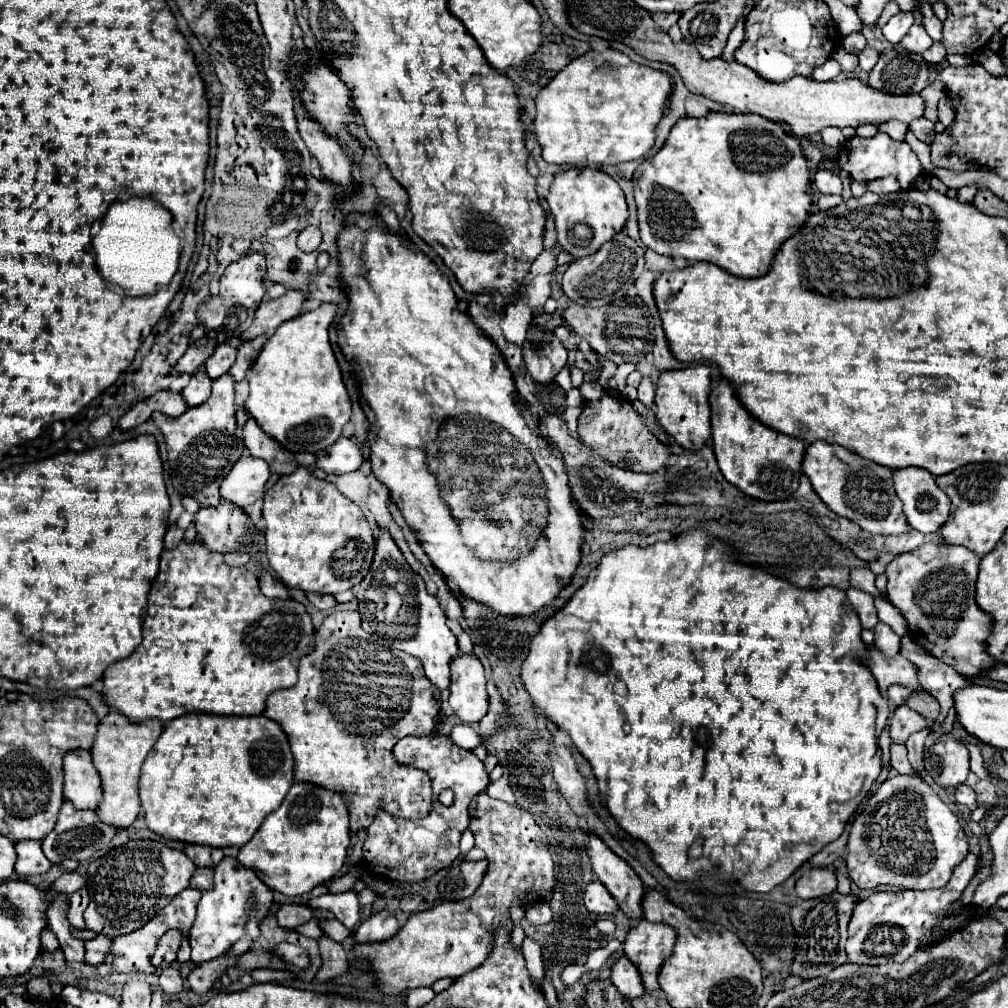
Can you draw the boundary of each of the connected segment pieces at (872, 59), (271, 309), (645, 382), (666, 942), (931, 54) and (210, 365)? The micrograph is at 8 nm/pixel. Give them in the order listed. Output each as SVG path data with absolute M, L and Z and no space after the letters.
M866 46L860 54L858 54L858 66L862 68L862 70L872 70L874 68L874 64L876 64L876 60L878 60L878 50L876 48L872 48L872 46Z
M288 290L284 296L280 296L276 300L262 302L250 328L246 328L246 332L242 332L240 342L250 342L262 334L268 334L268 332L276 330L280 324L284 324L286 320L298 316L302 310L302 302L304 302L304 294L298 290Z
M642 378L640 386L638 386L638 400L646 408L654 408L654 384L650 382L650 378Z
M642 920L636 928L628 932L624 942L624 954L638 968L644 990L648 994L658 990L658 972L666 958L672 954L674 942L676 930L668 928L668 924Z
M934 42L932 48L926 50L922 56L924 56L930 64L938 64L938 62L942 62L942 60L946 58L946 50L944 50L944 46L942 46L940 42Z
M220 344L220 346L216 346L214 354L206 360L206 374L208 374L208 378L216 380L218 376L226 374L230 370L230 366L234 364L234 360L236 360L236 352L238 350L234 348L234 344Z

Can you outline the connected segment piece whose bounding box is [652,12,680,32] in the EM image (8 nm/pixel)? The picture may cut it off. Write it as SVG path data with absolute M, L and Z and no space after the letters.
M670 12L670 14L652 14L652 20L658 24L658 28L662 28L664 32L668 32L670 26L674 26L678 22L678 14Z

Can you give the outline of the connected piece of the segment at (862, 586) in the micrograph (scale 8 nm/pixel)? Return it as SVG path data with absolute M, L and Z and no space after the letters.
M854 568L852 572L850 572L850 584L854 586L854 588L858 588L858 590L864 590L864 592L868 592L868 594L872 594L872 596L878 596L880 592L878 592L878 588L874 586L874 574L872 574L872 570L870 568Z

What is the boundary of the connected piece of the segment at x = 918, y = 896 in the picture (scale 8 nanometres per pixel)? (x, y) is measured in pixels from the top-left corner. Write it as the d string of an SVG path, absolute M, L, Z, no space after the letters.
M968 854L964 862L952 872L950 882L938 890L900 890L900 892L874 892L866 900L860 900L852 912L848 924L848 942L846 954L848 962L856 964L886 964L902 962L912 952L918 950L922 936L930 934L932 928L940 922L938 912L950 908L970 884L972 876L978 870L978 858Z

